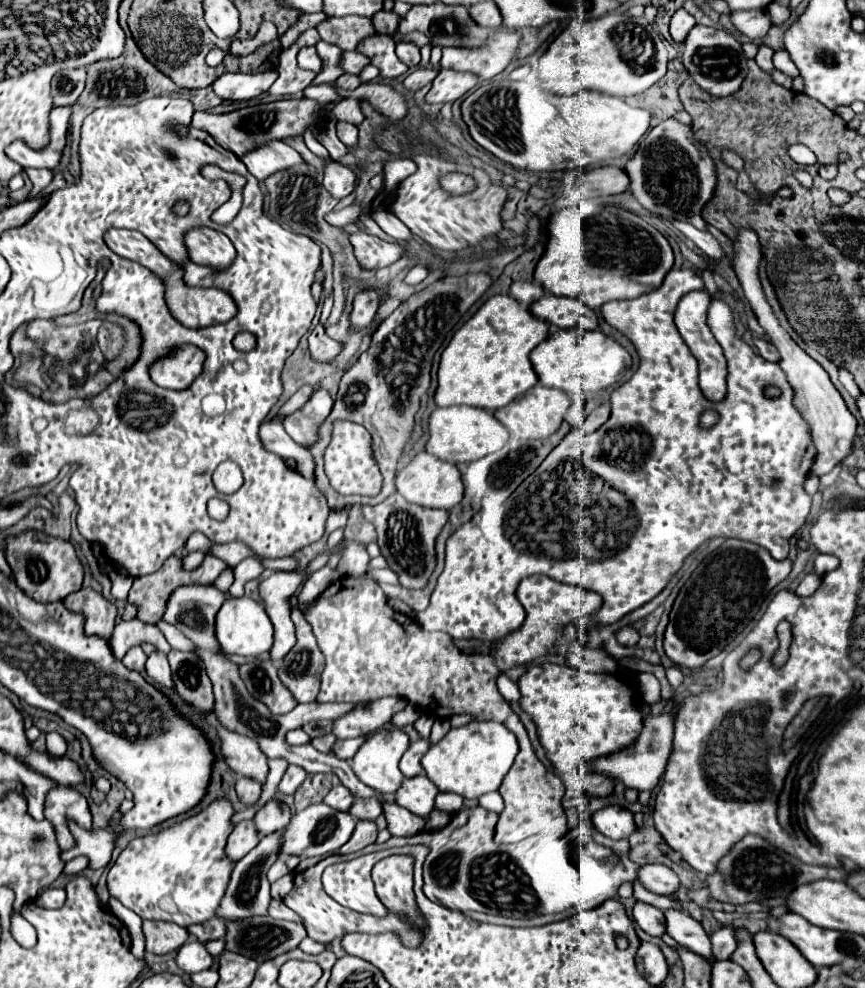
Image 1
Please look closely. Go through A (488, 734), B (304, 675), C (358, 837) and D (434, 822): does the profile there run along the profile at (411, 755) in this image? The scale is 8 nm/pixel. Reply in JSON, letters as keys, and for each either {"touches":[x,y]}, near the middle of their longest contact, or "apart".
{"A":{"touches":[422,758]},"B":"apart","C":"apart","D":"apart"}

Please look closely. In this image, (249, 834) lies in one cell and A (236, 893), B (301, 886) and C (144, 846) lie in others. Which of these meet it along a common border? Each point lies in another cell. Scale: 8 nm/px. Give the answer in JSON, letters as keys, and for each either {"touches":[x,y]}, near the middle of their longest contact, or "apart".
{"A":{"touches":[249,851]},"B":"apart","C":{"touches":[226,844]}}

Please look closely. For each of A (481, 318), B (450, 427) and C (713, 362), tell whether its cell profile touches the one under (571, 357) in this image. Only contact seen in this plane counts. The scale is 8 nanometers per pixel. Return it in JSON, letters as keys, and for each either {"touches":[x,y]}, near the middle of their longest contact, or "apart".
{"A":{"touches":[530,360]},"B":"apart","C":"apart"}

